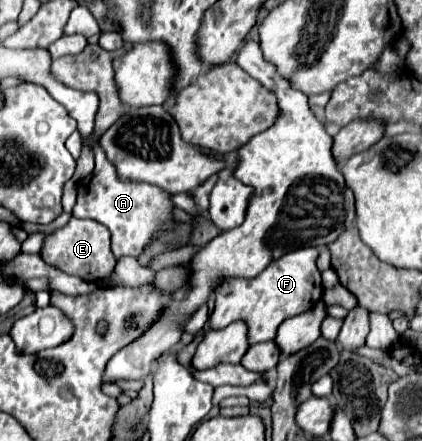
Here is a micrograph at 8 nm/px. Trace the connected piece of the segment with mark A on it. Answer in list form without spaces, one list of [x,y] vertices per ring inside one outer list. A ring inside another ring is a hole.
[[[95,145],[95,169],[87,181],[87,187],[79,187],[73,217],[89,217],[103,223],[111,231],[111,249],[117,259],[123,255],[137,257],[143,251],[143,247],[151,241],[157,229],[169,227],[171,209],[173,203],[169,199],[169,193],[161,191],[159,187],[147,183],[119,181],[115,167],[107,161],[99,145]]]

